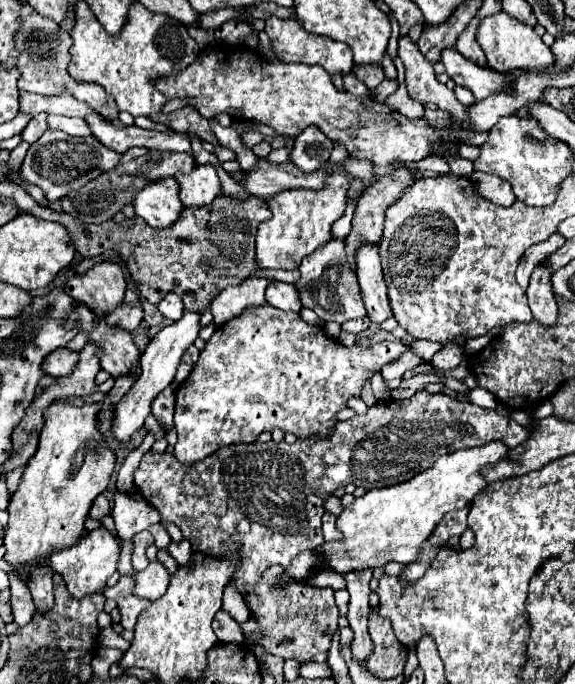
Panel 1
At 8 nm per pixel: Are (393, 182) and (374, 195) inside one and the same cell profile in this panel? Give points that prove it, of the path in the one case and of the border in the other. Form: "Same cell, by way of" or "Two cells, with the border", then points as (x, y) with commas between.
Same cell, by way of (384, 192)

